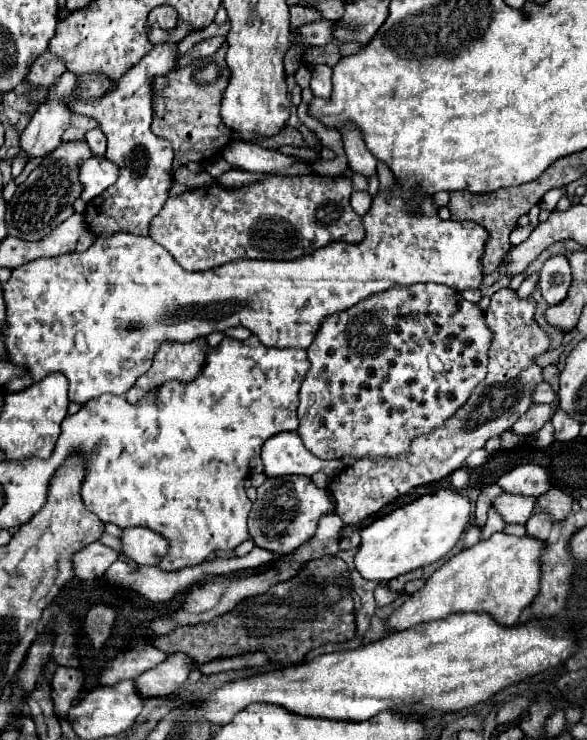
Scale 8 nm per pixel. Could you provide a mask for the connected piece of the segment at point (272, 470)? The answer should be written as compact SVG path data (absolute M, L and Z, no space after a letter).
M279 432L261 446L261 460L267 477L287 475L313 476L315 472L325 472L335 476L343 470L341 460L321 460L313 456L301 442L297 432Z

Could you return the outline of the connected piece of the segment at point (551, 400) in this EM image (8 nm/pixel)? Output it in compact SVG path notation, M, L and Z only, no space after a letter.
M547 382L535 386L535 402L533 404L557 404L557 396Z

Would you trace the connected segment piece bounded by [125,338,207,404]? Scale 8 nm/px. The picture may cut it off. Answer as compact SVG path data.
M197 338L189 344L163 344L155 354L151 370L143 374L137 384L125 394L127 402L137 404L145 394L163 386L169 380L177 380L183 384L193 382L205 366L205 354L205 338Z

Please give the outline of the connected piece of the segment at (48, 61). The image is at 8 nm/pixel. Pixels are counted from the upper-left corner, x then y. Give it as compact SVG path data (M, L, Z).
M43 52L31 66L31 72L25 80L33 86L51 88L55 84L55 80L59 80L61 74L63 74L63 62L59 62L59 58L55 58L55 54Z

